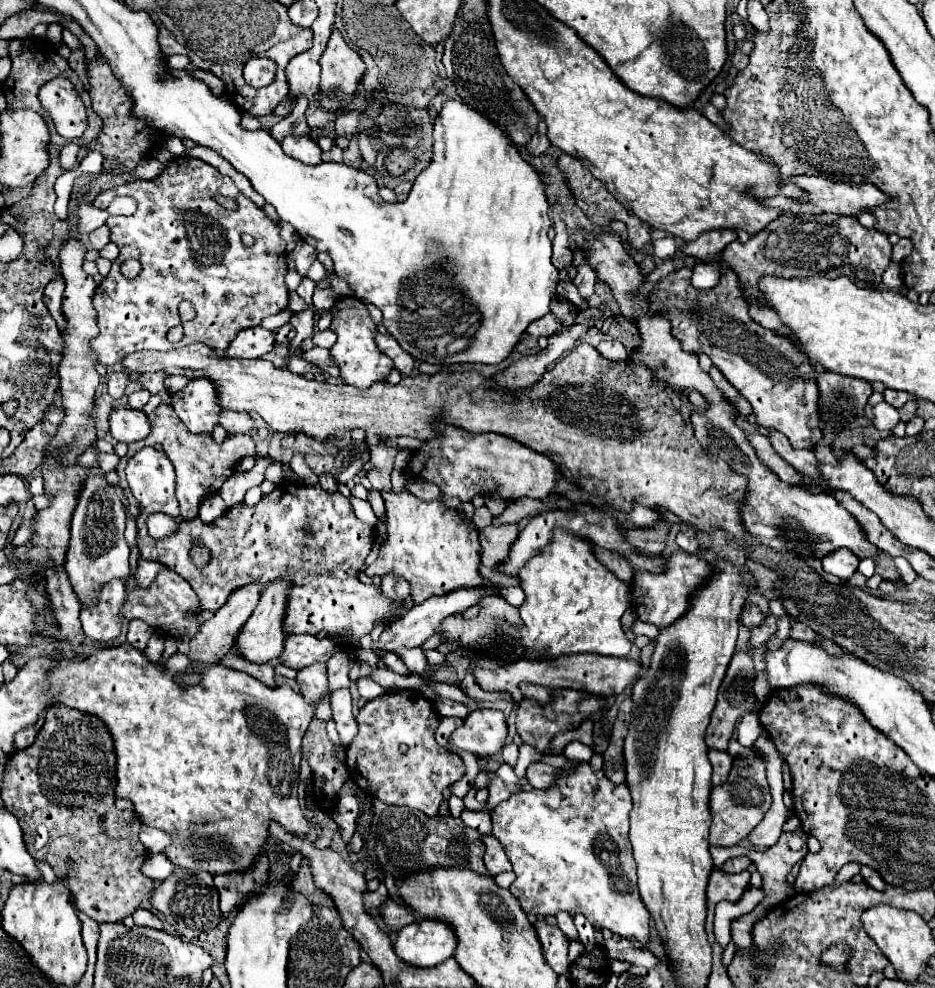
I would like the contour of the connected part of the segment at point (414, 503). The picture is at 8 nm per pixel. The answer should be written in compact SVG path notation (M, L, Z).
M403 490L401 494L383 492L387 506L387 540L379 548L379 558L365 570L375 580L387 574L401 576L411 586L413 604L423 604L431 596L443 596L459 588L487 588L497 592L497 584L489 584L481 574L479 532L473 524L459 518L455 510L445 510L441 500L423 502Z

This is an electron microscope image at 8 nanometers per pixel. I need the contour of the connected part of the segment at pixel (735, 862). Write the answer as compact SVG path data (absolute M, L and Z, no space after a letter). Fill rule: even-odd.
M741 856L741 858L731 858L731 860L727 860L719 870L727 872L727 874L737 874L737 872L747 870L747 866L749 866L749 864L751 864L751 860L749 860L749 858L745 858L745 856Z

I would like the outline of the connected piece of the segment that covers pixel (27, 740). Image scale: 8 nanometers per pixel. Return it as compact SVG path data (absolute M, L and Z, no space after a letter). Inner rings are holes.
M33 724L33 726L27 726L27 728L23 728L23 730L19 730L17 734L15 734L15 740L13 740L13 746L15 746L15 750L25 750L27 746L31 746L33 742L35 742L35 738L37 738L37 726Z

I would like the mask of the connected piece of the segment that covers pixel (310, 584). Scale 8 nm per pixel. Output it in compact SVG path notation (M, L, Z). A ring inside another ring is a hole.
M153 448L139 450L127 464L127 482L141 504L141 514L137 518L137 546L141 550L141 558L161 562L181 574L199 598L199 606L195 608L197 612L217 612L227 602L229 594L241 586L253 582L265 586L267 578L285 578L293 584L287 594L283 616L285 634L315 636L323 630L327 634L347 632L353 636L353 644L357 644L359 638L369 634L379 620L389 624L393 610L405 610L387 600L381 588L363 584L357 578L357 570L363 566L375 540L375 530L373 526L357 520L349 498L339 492L329 494L319 484L305 486L285 480L277 484L271 494L263 496L259 504L237 504L213 524L203 524L197 518L179 518L175 470L167 454ZM155 512L173 516L179 530L165 540L153 540L147 534L147 516ZM195 540L211 548L211 562L205 568L193 568L189 558L189 550Z

